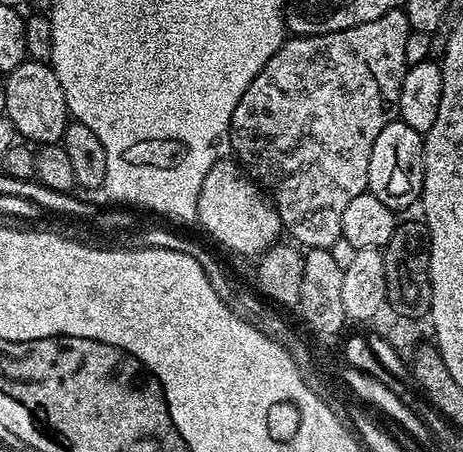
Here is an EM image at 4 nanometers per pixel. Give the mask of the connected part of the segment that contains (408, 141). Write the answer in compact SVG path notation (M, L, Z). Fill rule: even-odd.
M394 118L374 138L374 150L370 150L368 167L368 191L382 206L393 210L408 208L421 199L424 190L424 137L406 122Z

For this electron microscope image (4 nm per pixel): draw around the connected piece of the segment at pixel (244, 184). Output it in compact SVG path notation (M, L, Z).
M228 158L218 161L210 174L206 174L196 215L199 227L204 227L222 247L240 256L259 257L267 253L275 245L272 243L282 236L280 216L275 207L266 199L265 193L245 175L241 165Z

